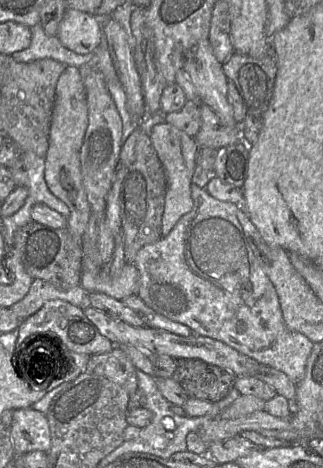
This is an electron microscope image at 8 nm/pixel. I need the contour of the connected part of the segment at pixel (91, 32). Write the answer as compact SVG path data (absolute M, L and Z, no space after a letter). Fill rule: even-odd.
M66 9L56 36L67 49L78 54L88 54L95 51L102 41L103 29L98 17Z

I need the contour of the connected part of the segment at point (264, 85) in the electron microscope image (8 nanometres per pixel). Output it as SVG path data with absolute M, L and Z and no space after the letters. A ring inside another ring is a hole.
M273 50L261 58L254 58L234 51L222 64L222 68L227 79L232 81L240 92L246 104L247 113L262 116L272 98L277 74L277 63Z

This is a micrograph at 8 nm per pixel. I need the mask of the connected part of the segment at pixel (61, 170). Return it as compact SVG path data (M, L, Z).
M66 66L60 75L55 90L49 146L45 155L45 181L51 193L69 208L67 227L82 238L91 215L91 209L82 183L79 152L88 126L88 106L83 77L78 68Z

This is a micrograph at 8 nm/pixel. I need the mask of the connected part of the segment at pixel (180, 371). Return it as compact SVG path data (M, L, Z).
M175 359L173 378L188 397L216 403L234 388L236 377L231 371L199 359Z

